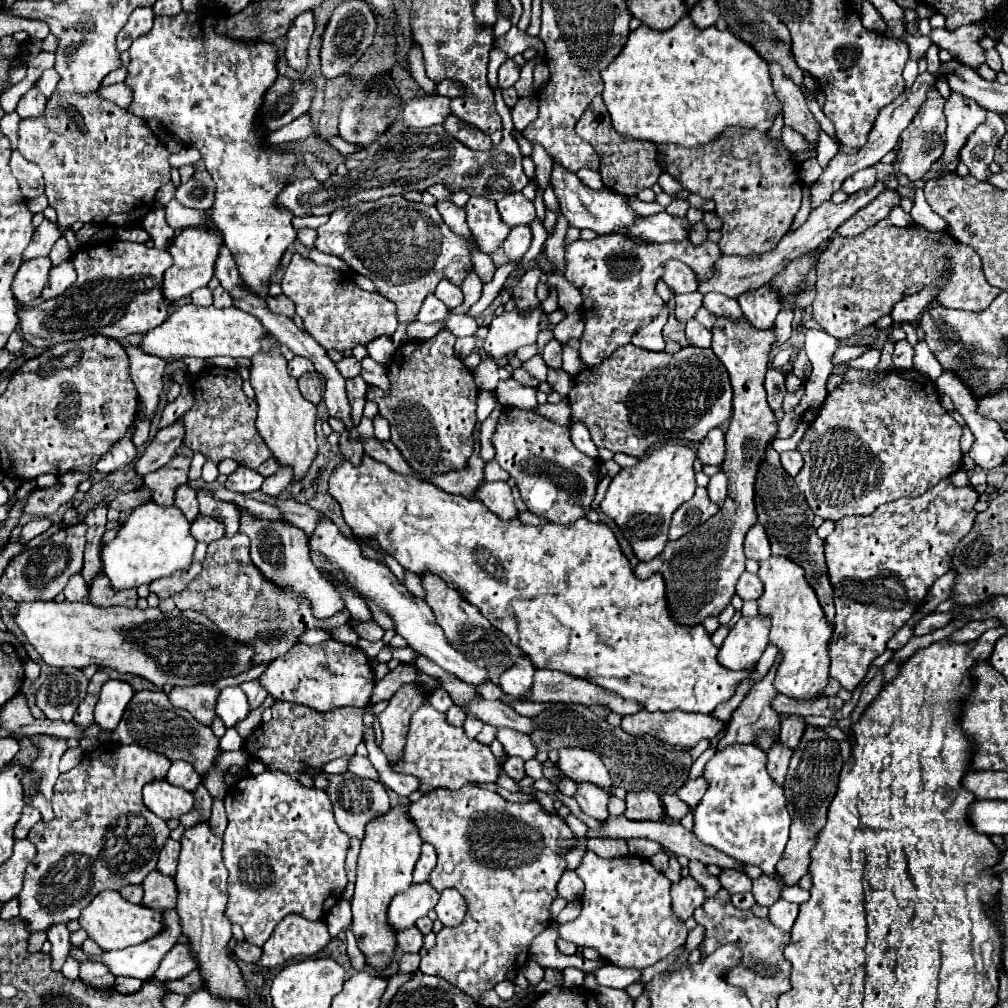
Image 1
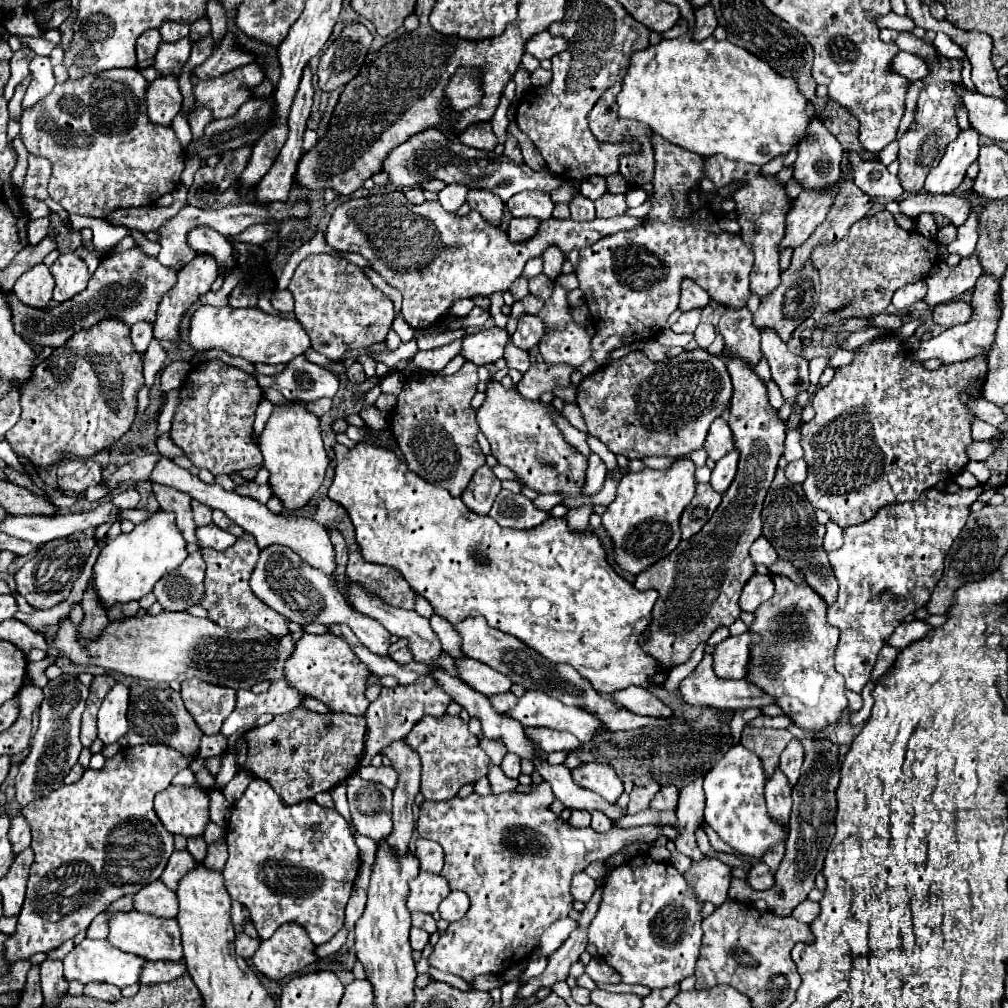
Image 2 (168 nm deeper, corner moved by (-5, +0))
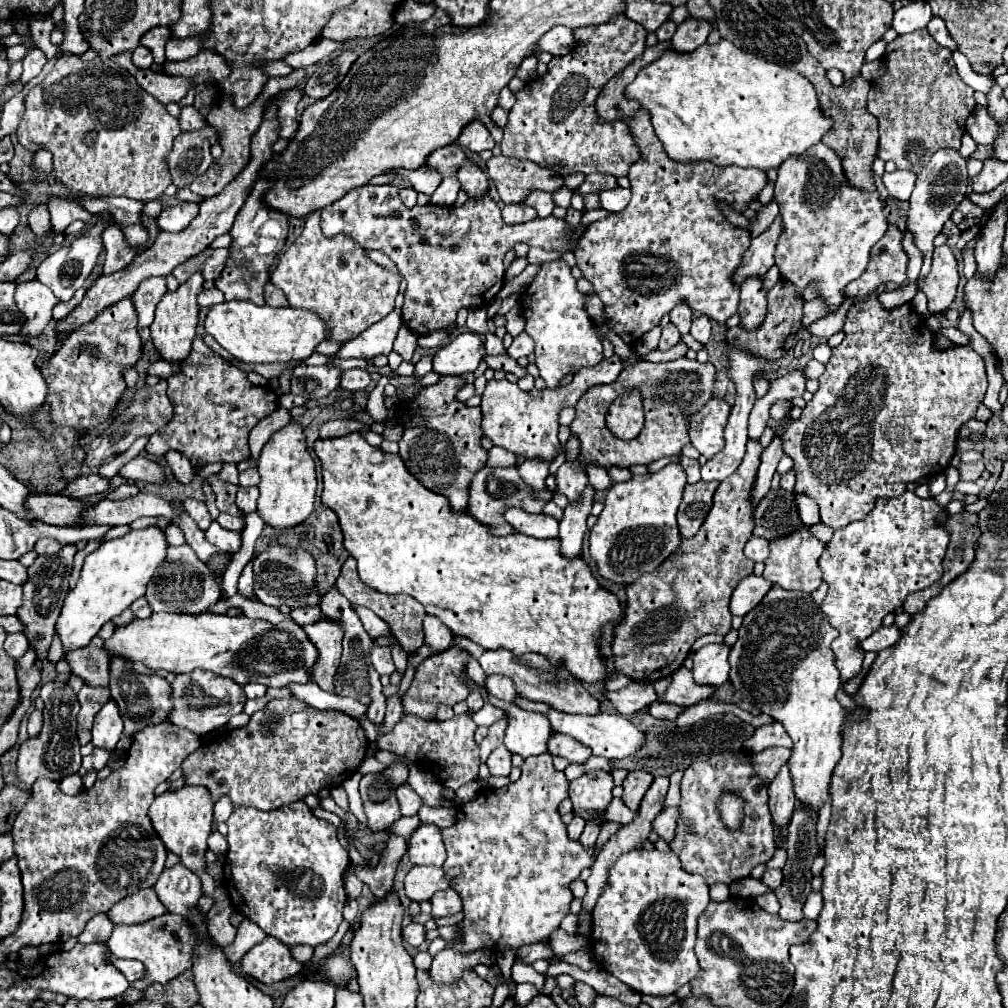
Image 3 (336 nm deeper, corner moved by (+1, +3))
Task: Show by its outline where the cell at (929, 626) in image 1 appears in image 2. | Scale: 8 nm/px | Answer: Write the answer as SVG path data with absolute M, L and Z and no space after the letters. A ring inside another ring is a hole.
M914 619L910 623L902 623L900 629L896 629L896 633L892 633L892 637L888 639L888 645L904 649L904 647L920 641L922 637L926 637L930 631L932 631L932 625L928 621Z

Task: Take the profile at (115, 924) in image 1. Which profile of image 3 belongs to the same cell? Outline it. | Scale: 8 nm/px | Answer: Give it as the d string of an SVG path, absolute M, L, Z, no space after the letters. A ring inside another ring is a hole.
M170 912L152 918L150 922L144 924L134 924L134 926L114 926L114 932L106 946L112 950L114 956L118 958L132 958L140 960L146 966L144 978L136 980L131 987L138 990L146 990L152 984L166 984L178 974L186 972L194 964L194 946L198 942L198 934L192 928L192 924L184 916L174 916Z

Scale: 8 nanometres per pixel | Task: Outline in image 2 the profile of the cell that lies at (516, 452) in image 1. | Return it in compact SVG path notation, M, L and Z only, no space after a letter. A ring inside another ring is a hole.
M492 381L486 389L486 401L478 409L476 419L478 419L478 425L480 425L482 433L490 441L492 455L498 459L500 465L506 465L508 469L512 469L516 473L516 479L518 479L520 485L526 485L526 487L534 489L538 495L554 493L554 495L562 495L562 499L580 497L584 493L586 457L580 451L576 451L572 445L566 443L566 439L562 437L562 433L558 431L554 421L548 417L542 401L528 401L518 391L504 389L500 385L500 381Z

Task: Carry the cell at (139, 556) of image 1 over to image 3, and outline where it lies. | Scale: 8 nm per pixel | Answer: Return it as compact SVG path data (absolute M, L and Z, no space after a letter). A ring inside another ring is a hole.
M150 526L144 530L132 530L116 540L106 540L98 550L86 556L80 578L68 592L56 622L56 632L60 636L64 654L86 648L106 622L120 616L136 598L144 596L146 584L150 582L154 570L166 560L166 548L168 542L164 532Z

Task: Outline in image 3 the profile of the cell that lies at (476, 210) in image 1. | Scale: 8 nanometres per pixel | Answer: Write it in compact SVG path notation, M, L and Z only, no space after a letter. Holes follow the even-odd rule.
M466 160L458 172L456 172L460 184L462 184L462 190L472 198L472 196L482 196L488 192L488 178L486 174L482 172L482 168L472 162L472 160Z

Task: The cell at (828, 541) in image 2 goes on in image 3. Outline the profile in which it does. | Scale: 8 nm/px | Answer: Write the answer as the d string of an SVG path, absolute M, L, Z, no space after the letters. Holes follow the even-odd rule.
M800 526L800 530L794 530L788 536L780 536L770 540L770 556L766 560L764 578L772 584L782 586L784 590L800 590L800 592L814 592L822 584L822 570L818 566L818 558L824 552L824 544L814 538L808 528Z

